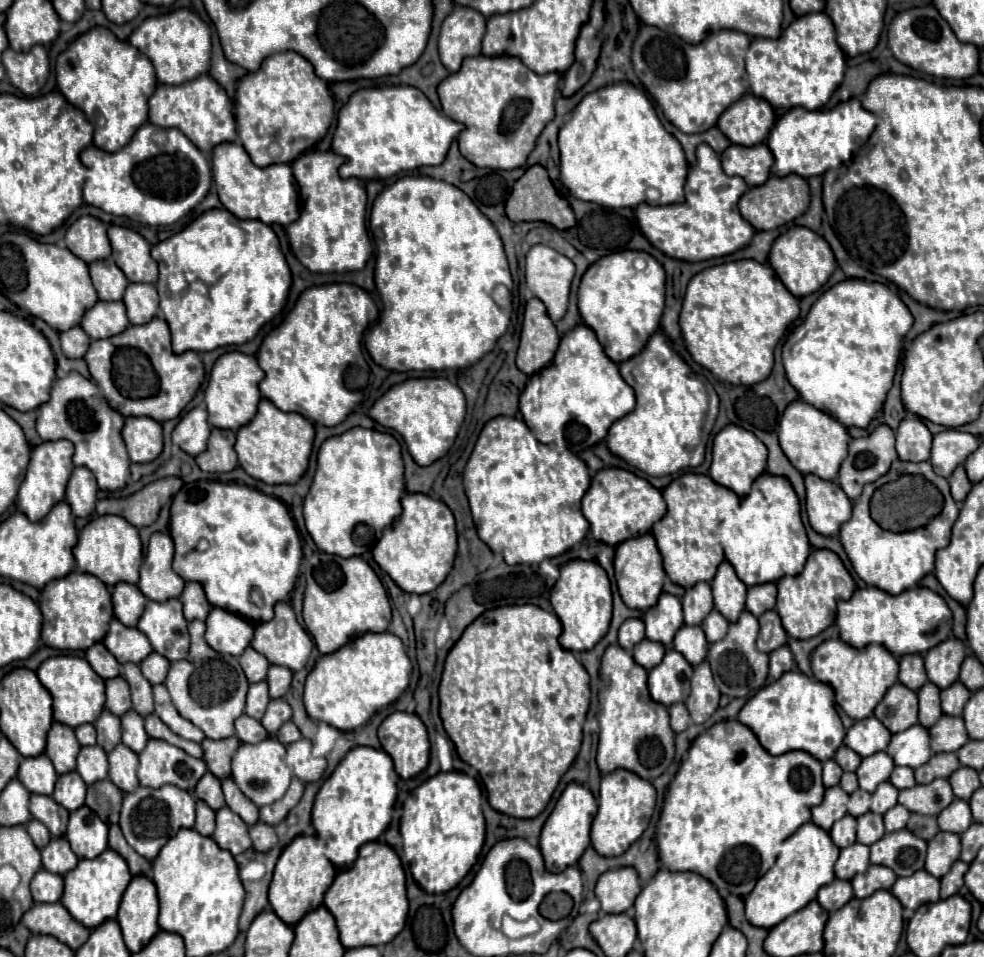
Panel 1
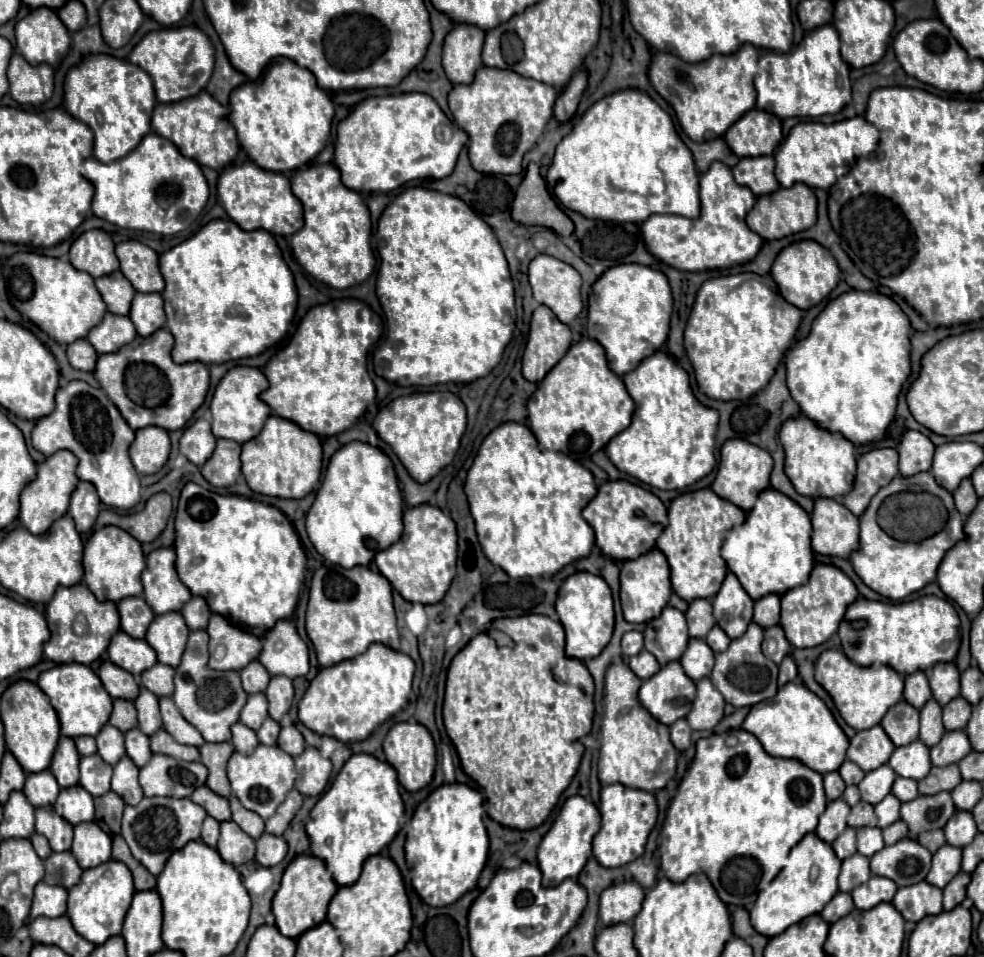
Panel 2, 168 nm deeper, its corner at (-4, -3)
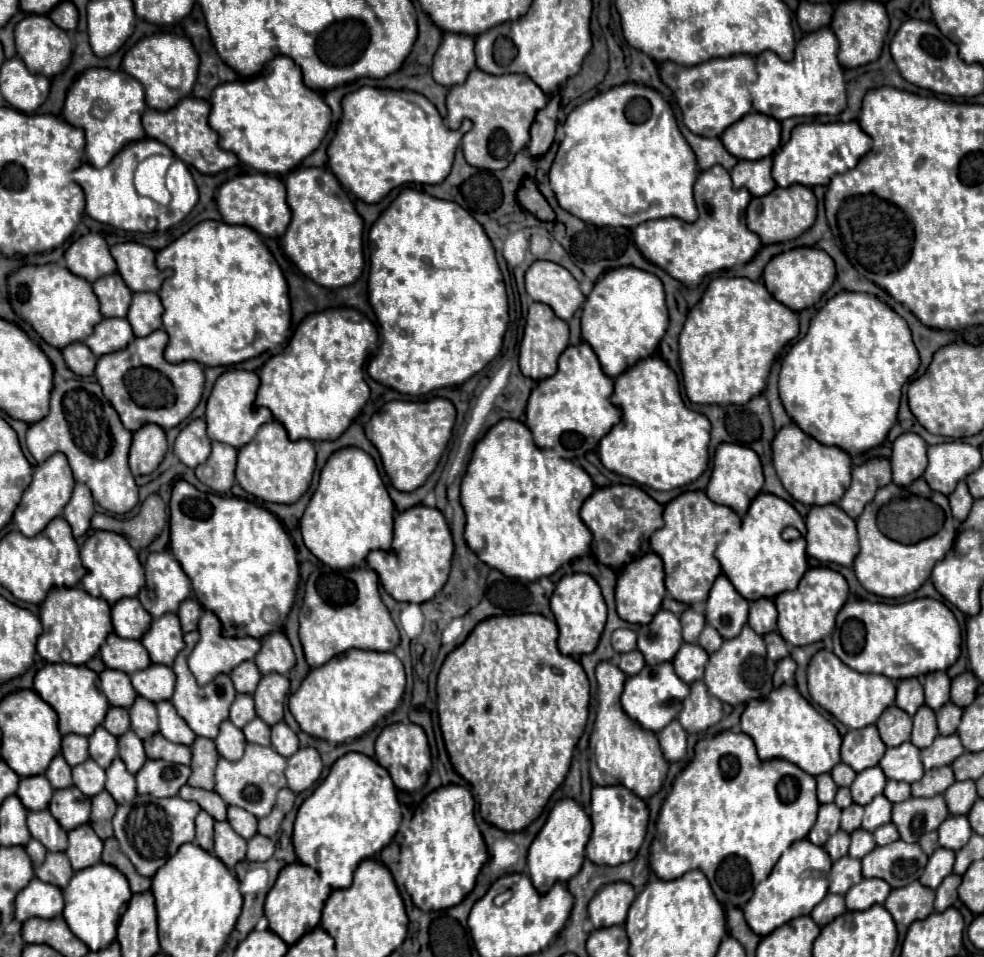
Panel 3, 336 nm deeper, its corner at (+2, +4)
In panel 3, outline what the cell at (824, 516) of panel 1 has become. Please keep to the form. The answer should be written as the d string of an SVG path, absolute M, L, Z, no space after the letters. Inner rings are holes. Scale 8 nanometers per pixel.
M824 504L824 506L812 506L806 516L806 552L808 556L820 560L820 562L834 562L840 566L852 566L854 556L860 550L856 524L854 520L836 504Z

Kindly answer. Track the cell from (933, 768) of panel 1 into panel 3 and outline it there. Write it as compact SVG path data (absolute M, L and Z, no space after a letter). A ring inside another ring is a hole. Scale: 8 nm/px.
M940 766L926 770L924 776L912 784L912 796L934 796L942 794L950 784L954 784L954 772L950 766Z

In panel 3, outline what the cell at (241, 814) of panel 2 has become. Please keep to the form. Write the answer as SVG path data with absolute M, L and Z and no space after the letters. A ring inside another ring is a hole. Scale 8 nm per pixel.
M228 806L228 822L246 840L252 838L258 832L258 820L256 820L256 816L252 816L250 812L246 812L244 808Z

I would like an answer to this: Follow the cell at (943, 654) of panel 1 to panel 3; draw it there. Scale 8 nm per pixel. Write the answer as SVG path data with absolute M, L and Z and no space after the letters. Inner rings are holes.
M930 672L924 676L924 694L926 704L932 710L938 710L950 700L950 676L946 672Z

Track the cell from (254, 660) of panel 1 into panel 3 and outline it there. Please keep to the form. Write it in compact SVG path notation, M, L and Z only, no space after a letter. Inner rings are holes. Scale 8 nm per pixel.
M252 660L248 662L242 662L240 666L236 666L232 672L230 672L230 678L234 682L234 688L238 692L244 692L244 694L254 694L262 674L260 670L256 668L256 664Z

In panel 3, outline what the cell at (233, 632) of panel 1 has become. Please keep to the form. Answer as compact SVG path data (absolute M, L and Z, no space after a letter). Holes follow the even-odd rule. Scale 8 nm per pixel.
M208 610L202 614L202 618L198 622L198 632L200 632L200 642L196 644L196 648L192 650L192 654L188 658L190 670L196 676L198 684L208 684L208 680L216 678L218 674L230 674L232 668L236 668L244 660L252 660L256 656L256 652L260 650L260 640L256 640L252 636L244 636L244 638L224 636L218 616Z

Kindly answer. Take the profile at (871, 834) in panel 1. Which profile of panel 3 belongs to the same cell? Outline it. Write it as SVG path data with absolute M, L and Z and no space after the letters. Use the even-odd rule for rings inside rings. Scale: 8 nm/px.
M858 828L856 832L852 832L852 834L850 834L850 838L852 838L852 842L850 842L850 852L848 852L850 856L864 858L870 850L874 850L874 848L876 848L874 836L872 836L872 832L868 832L868 830Z

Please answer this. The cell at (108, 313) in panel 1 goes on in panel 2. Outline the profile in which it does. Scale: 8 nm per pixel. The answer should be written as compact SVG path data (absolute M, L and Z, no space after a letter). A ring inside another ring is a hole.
M106 313L102 323L94 327L86 339L98 351L98 355L102 355L106 351L118 351L118 347L124 347L134 337L136 329L128 317Z

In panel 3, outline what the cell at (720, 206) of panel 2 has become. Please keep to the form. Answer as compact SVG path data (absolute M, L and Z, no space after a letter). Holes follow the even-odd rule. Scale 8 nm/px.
M712 166L700 172L694 184L694 200L700 212L696 222L684 222L680 218L648 220L634 228L634 242L646 260L664 268L684 286L696 286L706 274L746 264L762 246L760 238L744 224L744 208L750 198L746 188L736 190L732 186L726 168Z

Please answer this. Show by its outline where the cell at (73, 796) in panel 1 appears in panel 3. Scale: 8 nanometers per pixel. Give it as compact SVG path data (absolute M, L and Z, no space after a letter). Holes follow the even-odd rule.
M76 786L54 790L52 802L48 806L52 816L60 822L64 830L72 830L86 824L90 818L90 798L82 794Z

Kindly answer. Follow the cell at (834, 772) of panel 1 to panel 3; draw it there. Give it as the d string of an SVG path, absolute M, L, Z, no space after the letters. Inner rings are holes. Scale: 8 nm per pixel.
M820 774L820 776L816 776L816 782L818 782L818 800L820 800L822 804L834 802L834 796L836 796L838 786L836 786L836 782L832 780L832 776L830 776L830 774Z

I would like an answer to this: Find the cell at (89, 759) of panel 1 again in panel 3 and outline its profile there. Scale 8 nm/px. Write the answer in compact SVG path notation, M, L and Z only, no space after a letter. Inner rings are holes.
M88 758L86 762L72 768L72 778L74 778L74 786L92 798L92 796L96 796L96 792L104 790L106 772L92 758Z

